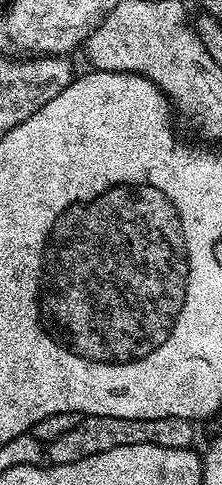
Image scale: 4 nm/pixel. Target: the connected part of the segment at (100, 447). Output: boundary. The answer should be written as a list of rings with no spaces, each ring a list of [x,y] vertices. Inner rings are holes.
[[[81,417],[80,423],[66,436],[47,443],[46,458],[51,465],[74,464],[77,460],[86,460],[86,456],[106,452],[106,448],[118,448],[122,444],[158,444],[162,448],[189,449],[196,438],[197,427],[181,418],[163,418],[162,420],[122,420],[121,418]]]

